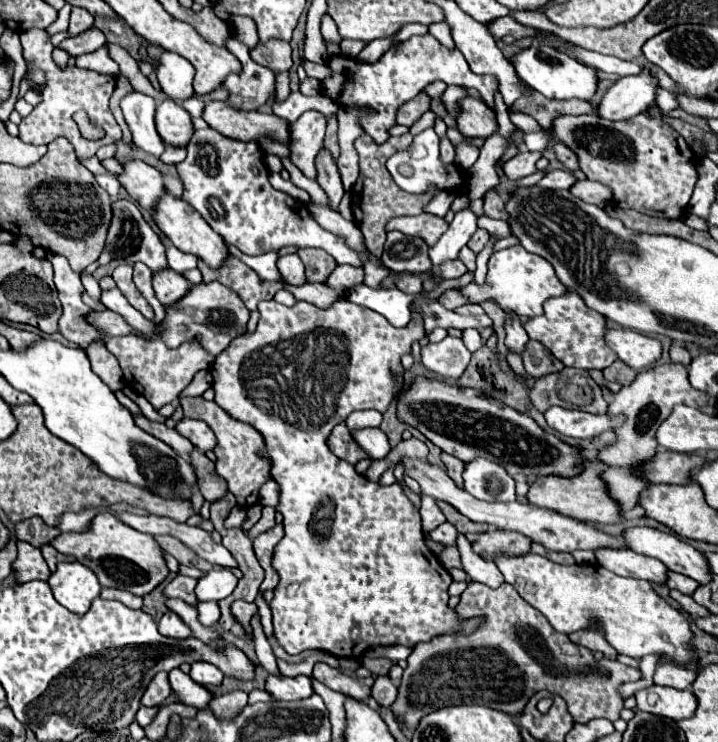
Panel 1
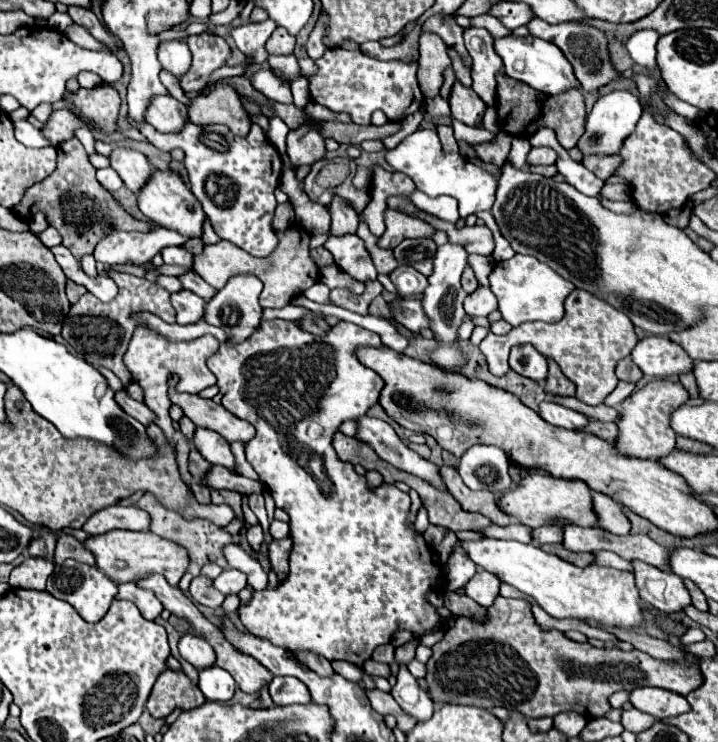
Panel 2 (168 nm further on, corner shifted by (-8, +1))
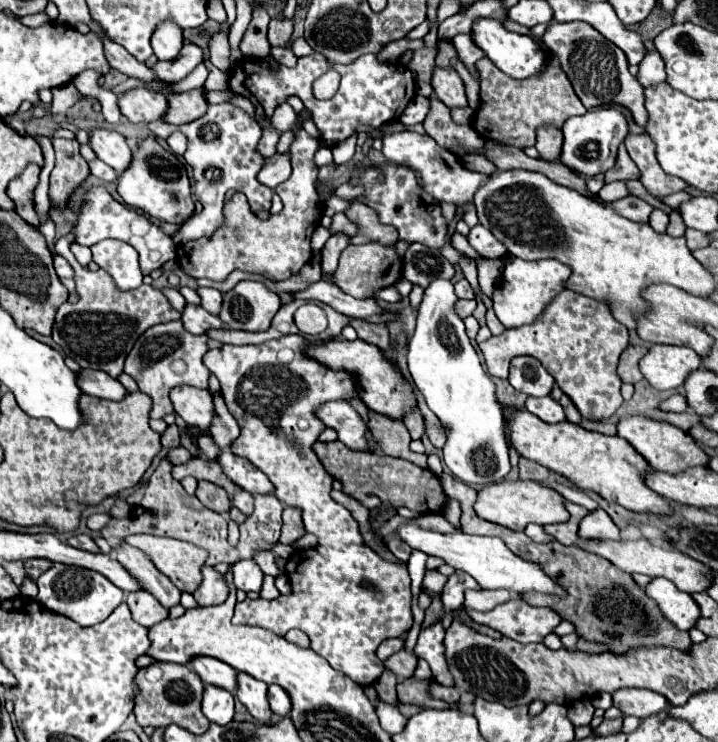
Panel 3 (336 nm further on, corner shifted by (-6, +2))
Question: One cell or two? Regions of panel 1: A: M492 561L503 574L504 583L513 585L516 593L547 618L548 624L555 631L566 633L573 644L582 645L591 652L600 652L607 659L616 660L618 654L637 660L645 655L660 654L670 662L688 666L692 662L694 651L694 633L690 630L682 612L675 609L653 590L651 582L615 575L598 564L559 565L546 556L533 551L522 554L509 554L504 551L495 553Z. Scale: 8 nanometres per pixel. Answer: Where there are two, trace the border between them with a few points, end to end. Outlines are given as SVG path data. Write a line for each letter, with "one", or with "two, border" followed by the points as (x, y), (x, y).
A: two, border (568, 634), (575, 630), (598, 627), (604, 638), (618, 653)

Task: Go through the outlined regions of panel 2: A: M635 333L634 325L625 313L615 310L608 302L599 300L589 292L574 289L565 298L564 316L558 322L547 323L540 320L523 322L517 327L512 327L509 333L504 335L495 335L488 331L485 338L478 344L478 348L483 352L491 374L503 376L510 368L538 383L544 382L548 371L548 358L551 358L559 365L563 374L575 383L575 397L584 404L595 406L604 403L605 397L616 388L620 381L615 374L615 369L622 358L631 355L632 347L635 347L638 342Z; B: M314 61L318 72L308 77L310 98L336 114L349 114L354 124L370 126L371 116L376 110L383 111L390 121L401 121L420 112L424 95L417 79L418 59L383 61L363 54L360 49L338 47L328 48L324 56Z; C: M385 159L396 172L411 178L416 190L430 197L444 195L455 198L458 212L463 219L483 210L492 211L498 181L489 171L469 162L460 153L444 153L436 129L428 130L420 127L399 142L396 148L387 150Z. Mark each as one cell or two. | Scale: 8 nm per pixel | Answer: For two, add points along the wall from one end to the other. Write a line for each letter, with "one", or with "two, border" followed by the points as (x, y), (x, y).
A: two, border (547, 359), (530, 343), (515, 344), (509, 350), (507, 356), (507, 365), (509, 367)
B: one
C: one

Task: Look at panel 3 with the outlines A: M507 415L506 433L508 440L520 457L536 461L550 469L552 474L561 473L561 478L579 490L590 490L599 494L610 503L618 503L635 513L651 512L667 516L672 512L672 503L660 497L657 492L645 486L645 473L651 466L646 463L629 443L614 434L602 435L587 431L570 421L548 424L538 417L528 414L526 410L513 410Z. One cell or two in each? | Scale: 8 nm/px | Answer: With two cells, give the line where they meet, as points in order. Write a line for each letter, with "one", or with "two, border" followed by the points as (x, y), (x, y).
A: one

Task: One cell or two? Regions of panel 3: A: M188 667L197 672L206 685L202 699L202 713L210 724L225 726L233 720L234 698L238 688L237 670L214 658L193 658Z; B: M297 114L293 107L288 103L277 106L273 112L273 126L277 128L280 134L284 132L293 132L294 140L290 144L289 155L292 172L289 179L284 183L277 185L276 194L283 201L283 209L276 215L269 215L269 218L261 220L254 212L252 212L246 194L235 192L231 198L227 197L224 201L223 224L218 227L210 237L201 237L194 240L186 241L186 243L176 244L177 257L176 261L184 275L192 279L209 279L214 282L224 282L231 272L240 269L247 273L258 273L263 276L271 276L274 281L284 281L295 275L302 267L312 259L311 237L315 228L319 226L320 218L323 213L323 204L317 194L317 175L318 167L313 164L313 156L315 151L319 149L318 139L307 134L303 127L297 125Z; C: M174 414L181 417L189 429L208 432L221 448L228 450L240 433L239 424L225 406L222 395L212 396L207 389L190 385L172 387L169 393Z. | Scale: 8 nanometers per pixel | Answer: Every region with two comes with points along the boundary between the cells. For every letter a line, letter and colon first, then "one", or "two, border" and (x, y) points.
A: two, border (206, 686), (218, 686), (234, 696)
B: one
C: two, border (213, 396), (213, 416), (208, 431)

